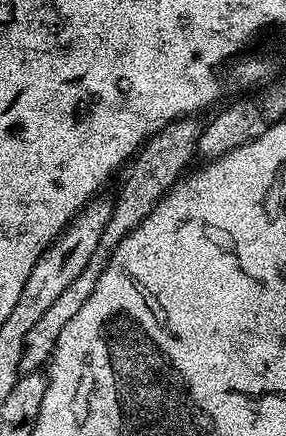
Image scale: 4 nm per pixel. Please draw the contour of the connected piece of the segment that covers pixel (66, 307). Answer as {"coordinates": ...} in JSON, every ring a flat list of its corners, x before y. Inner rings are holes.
{"coordinates":[[183,118,174,120,166,128,161,128,146,141,144,147,133,157,129,165,130,173,126,176,126,181,122,184,122,189,118,192,118,198,113,199,114,209,110,215,108,226,104,226,104,234,100,236,100,247,96,254,84,266,84,274,72,282,72,286,52,302,52,307,28,330,28,338,24,340,24,354,22,355,22,372,36,372,47,367,50,355,54,353,56,342,60,338,60,330,64,330,66,323,71,321,76,310,88,302,92,290,96,290,96,282,100,274,106,269,106,264,110,261,110,253,118,243,125,238,129,232,136,230,144,218,156,210,156,206,161,202,163,196,179,183,182,171,190,164,190,159,196,156,198,146,198,136,201,134,203,125,197,124,197,119]]}

